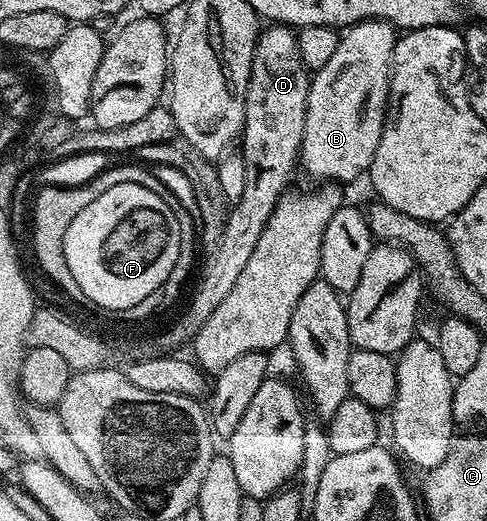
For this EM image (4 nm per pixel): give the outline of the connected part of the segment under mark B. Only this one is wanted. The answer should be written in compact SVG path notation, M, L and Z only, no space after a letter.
M360 21L341 34L335 54L311 76L299 166L315 181L343 183L369 170L385 125L397 38L388 21Z

